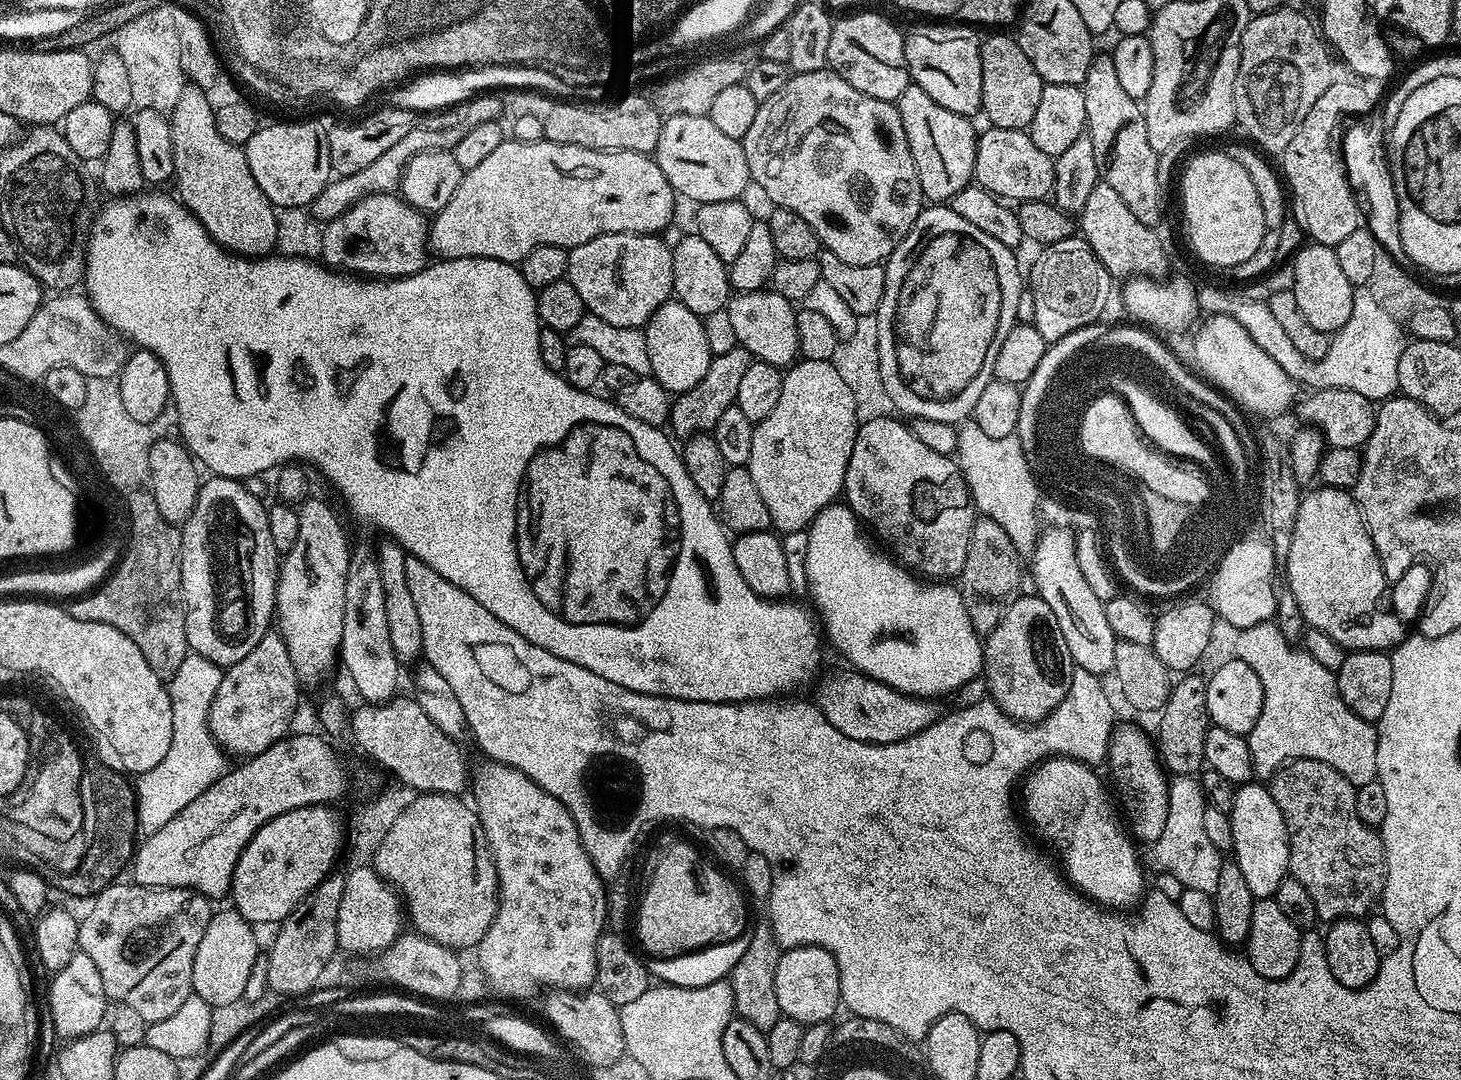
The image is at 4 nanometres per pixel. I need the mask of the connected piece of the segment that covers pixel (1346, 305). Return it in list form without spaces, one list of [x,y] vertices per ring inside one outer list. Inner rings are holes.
[[[1308,242],[1305,248],[1297,250],[1296,257],[1291,257],[1290,263],[1294,270],[1291,292],[1294,298],[1298,298],[1298,307],[1302,309],[1306,322],[1329,334],[1335,334],[1339,328],[1346,326],[1350,310],[1354,310],[1354,286],[1341,269],[1335,247]]]

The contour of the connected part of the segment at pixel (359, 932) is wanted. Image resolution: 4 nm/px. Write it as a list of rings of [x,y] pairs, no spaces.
[[[356,868],[345,875],[342,906],[338,906],[336,919],[336,942],[343,951],[345,948],[356,956],[369,957],[384,952],[400,937],[405,924],[406,908],[400,893],[387,884],[375,868]]]

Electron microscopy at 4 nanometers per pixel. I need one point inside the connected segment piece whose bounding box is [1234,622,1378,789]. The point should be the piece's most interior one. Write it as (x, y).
(1303, 717)

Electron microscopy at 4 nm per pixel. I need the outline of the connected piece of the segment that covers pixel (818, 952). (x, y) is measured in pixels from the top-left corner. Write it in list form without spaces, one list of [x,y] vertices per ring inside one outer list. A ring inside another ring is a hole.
[[[817,944],[781,951],[774,970],[774,994],[778,994],[781,1017],[805,1026],[831,1021],[836,1008],[841,1007],[838,962]]]

